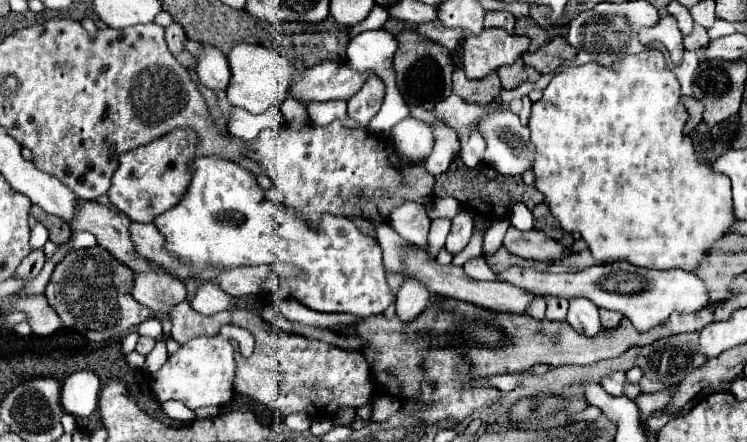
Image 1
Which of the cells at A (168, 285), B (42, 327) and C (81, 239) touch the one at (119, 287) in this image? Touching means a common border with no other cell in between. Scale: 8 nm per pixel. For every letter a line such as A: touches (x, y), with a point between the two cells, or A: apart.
A: touches (141, 303)
B: touches (54, 310)
C: touches (84, 247)

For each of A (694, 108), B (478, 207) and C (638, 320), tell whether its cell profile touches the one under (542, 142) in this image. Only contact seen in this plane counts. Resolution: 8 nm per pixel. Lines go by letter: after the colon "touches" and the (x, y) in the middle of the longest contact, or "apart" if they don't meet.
A: touches (687, 116)
B: touches (540, 192)
C: touches (643, 266)

